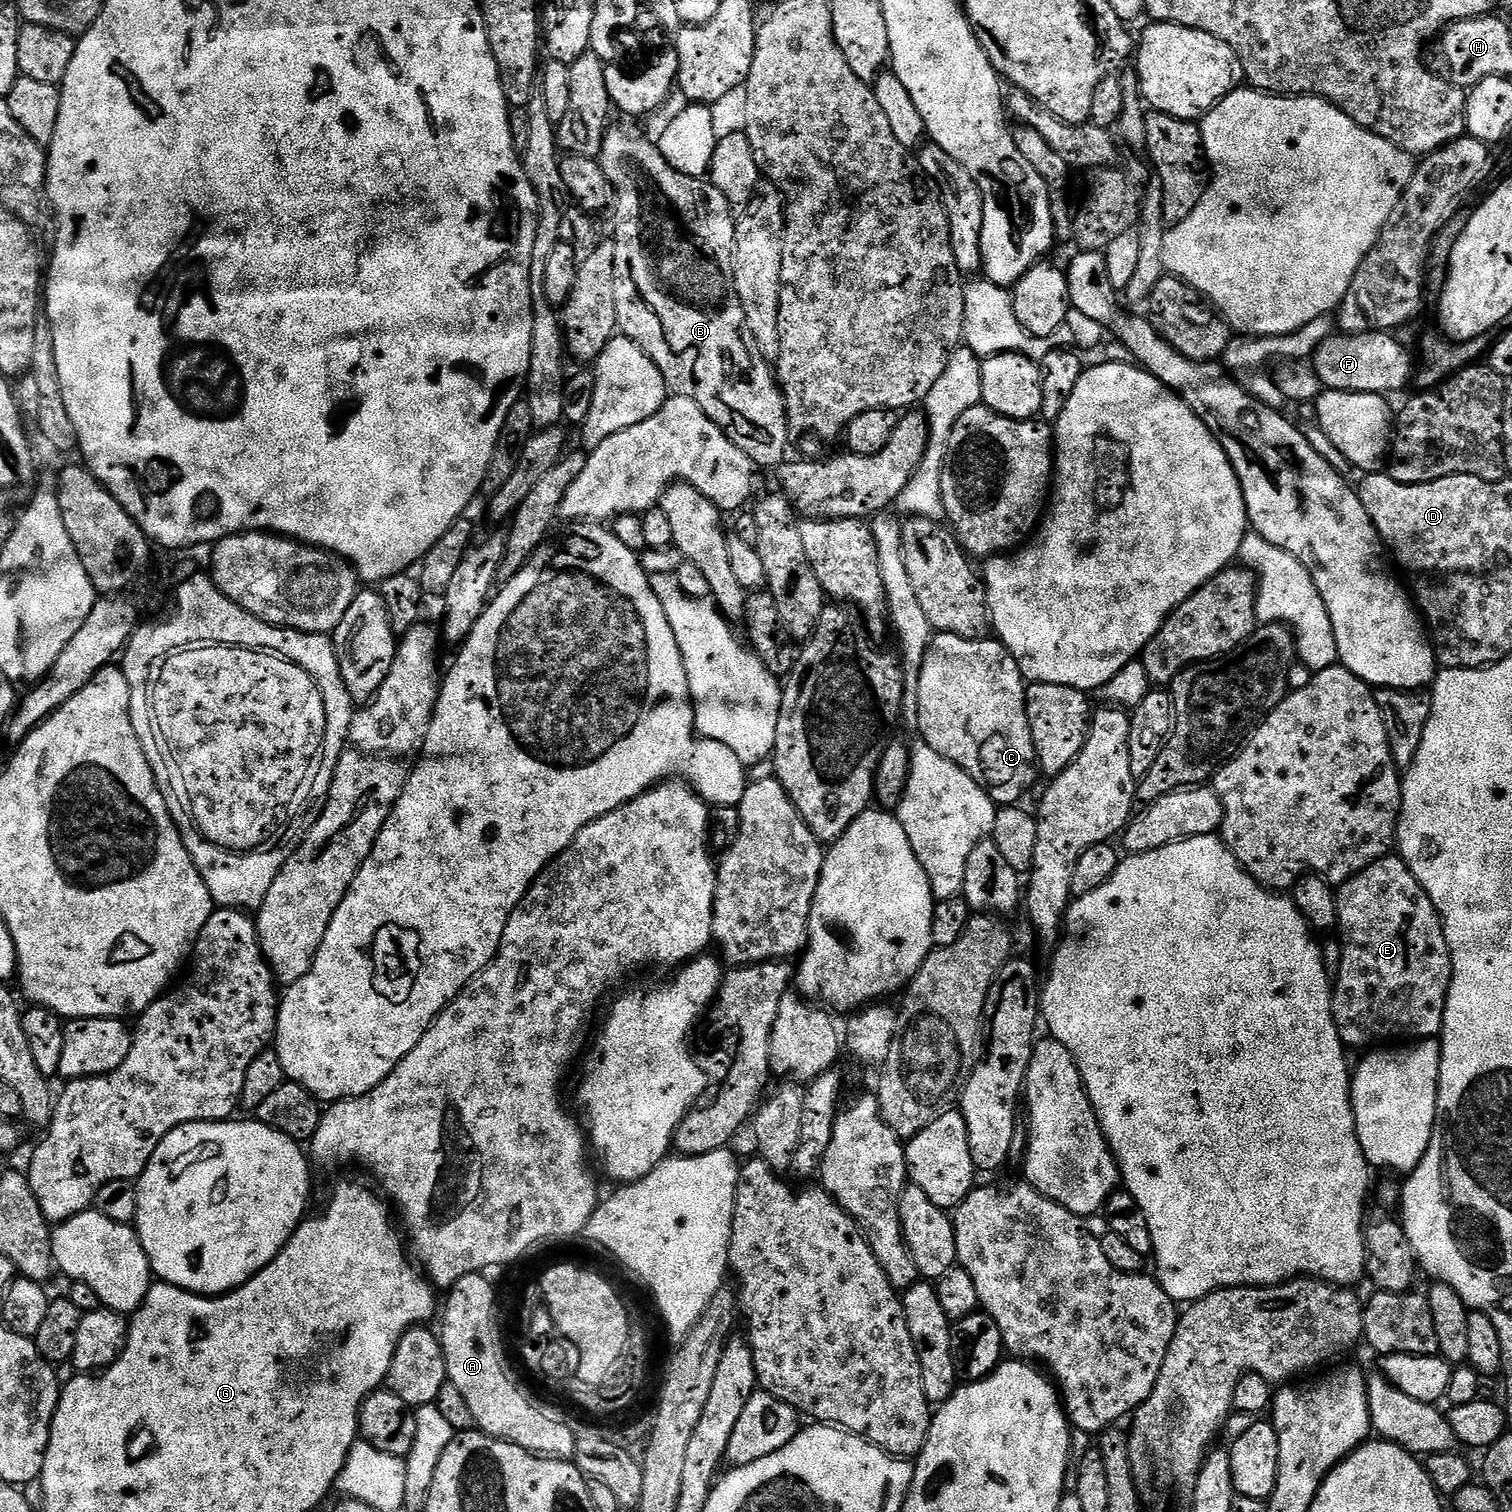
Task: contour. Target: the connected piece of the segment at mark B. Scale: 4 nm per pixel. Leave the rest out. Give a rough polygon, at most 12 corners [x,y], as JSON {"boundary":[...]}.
{"boundary":[[609,127],[614,258],[666,332],[669,393],[775,469],[775,371],[746,343],[736,221],[711,179]]}

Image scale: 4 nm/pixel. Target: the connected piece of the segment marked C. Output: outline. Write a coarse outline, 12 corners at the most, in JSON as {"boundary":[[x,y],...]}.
{"boundary":[[936,632],[918,732],[998,806],[1038,777],[1016,659]]}

